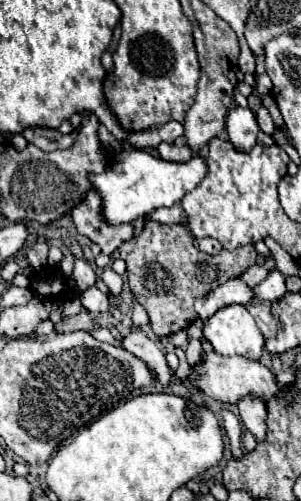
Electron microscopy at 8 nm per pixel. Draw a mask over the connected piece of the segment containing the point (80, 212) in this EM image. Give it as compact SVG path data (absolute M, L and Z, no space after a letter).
M88 191L86 197L70 211L70 215L78 233L100 245L102 253L106 255L114 253L120 243L128 241L134 231L130 223L124 223L120 227L108 227L108 223L100 219L100 199L96 199L94 191Z

